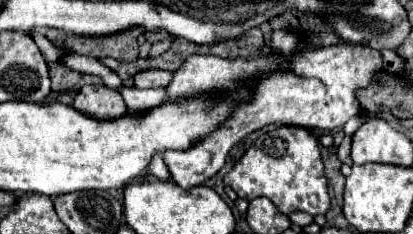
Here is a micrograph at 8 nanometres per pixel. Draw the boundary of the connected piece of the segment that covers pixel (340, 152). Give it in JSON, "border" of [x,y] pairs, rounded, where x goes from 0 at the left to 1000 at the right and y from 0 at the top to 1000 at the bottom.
{"border":[[[835,581],[835,590],[831,590],[831,607],[826,607],[826,615],[821,615],[821,632],[816,632],[816,667],[821,667],[821,684],[826,684],[831,701],[855,709],[855,692],[850,692],[850,675],[845,675],[845,650],[850,650],[850,590],[845,590],[845,581]]]}

